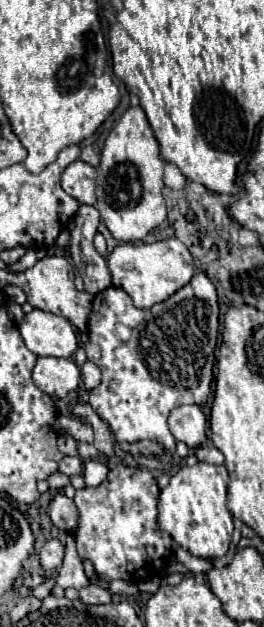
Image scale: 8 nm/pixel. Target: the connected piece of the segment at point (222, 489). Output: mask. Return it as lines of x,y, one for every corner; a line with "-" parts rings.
184,465
176,475
172,475
168,487
164,487
160,493
156,517
158,527
168,533
182,549
196,557
224,557
232,539
232,513
226,507
226,491
228,471
224,465

